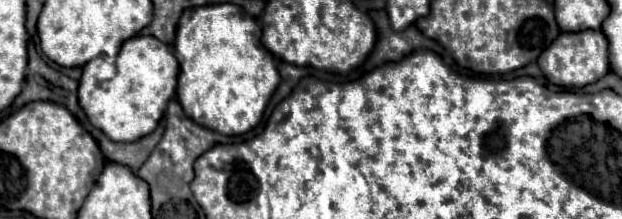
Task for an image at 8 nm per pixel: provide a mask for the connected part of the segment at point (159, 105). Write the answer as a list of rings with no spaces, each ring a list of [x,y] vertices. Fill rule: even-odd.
[[[134,36],[122,44],[114,60],[98,56],[84,66],[78,102],[90,124],[108,138],[114,142],[134,142],[158,126],[168,100],[174,96],[176,80],[178,60],[170,48],[154,36]]]

